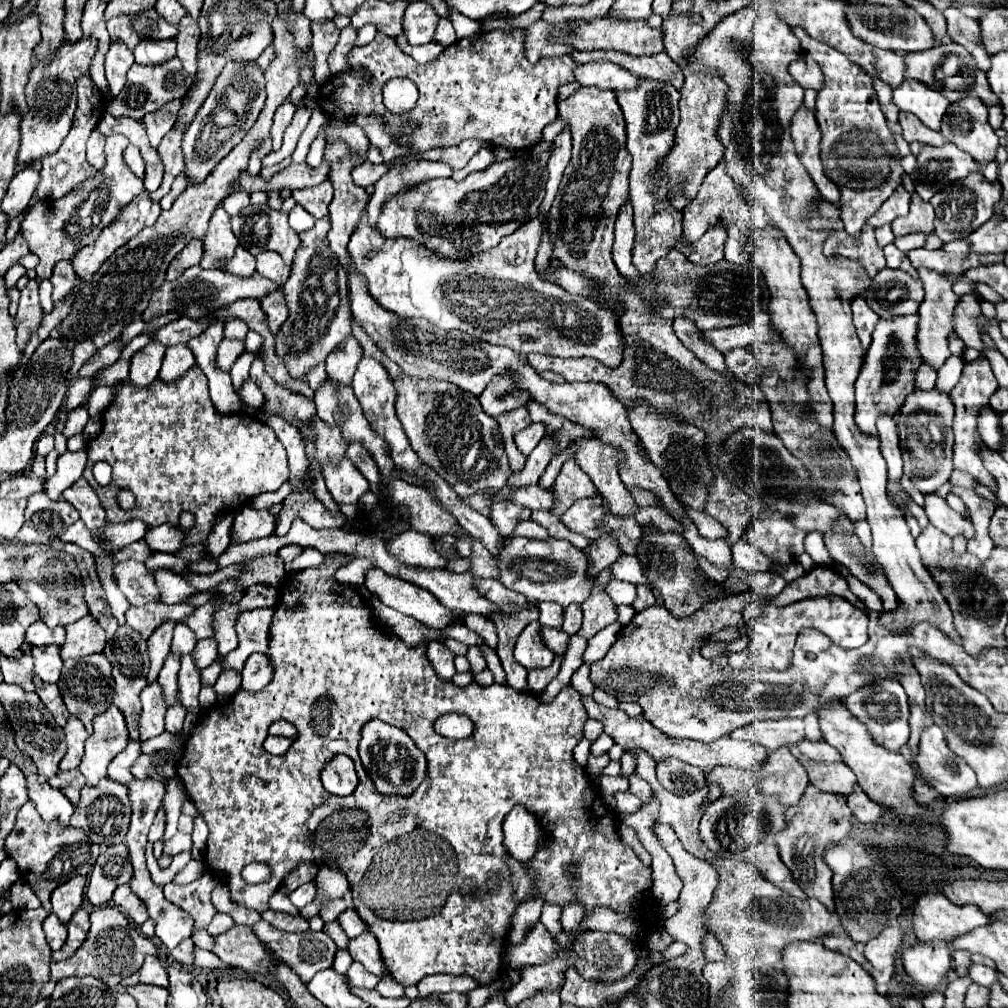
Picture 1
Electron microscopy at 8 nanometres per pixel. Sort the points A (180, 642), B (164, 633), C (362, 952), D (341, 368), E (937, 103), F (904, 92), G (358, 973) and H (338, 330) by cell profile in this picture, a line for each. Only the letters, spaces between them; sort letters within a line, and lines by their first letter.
A
B
C
D
E F
G
H

